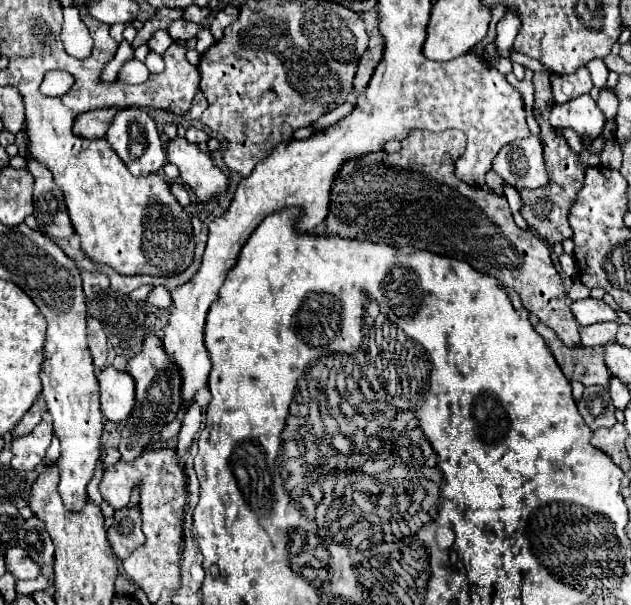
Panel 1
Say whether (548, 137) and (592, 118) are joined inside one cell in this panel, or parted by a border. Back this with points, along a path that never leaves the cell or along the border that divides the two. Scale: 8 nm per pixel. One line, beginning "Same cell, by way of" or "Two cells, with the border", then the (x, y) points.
Two cells, with the border (546, 115), (548, 117), (548, 121), (550, 122), (551, 128), (554, 131), (558, 131)

